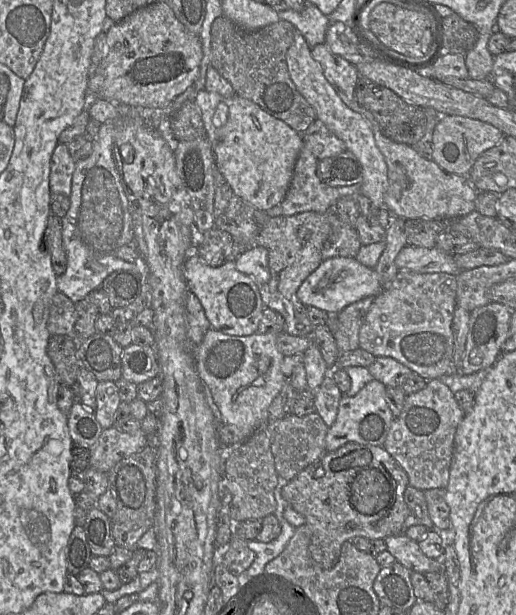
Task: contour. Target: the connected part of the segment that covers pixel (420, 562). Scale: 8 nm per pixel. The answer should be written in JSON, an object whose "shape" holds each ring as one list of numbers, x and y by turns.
{"shape":[[403,533,388,536,384,539,387,550,396,561,413,572,422,574,444,571,442,560,427,557,419,548,418,542]]}

